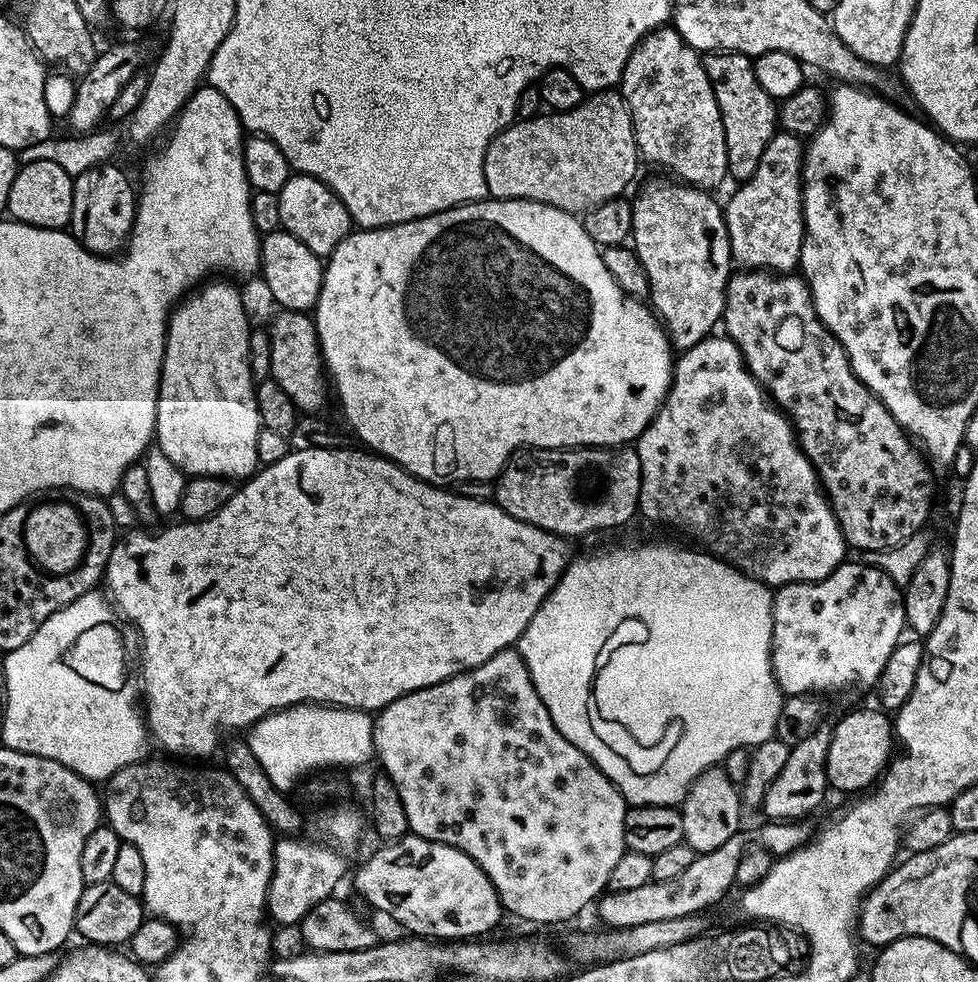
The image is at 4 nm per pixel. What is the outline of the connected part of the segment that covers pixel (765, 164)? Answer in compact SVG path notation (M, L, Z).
M783 130L777 131L758 158L758 170L754 170L754 174L737 187L740 189L729 198L728 204L726 200L723 205L732 259L741 269L767 270L773 274L792 274L797 271L804 245L804 149L801 137Z

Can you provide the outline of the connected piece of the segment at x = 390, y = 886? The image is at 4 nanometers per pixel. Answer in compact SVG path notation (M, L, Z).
M411 834L401 838L401 840L394 840L385 843L384 848L380 848L360 869L356 872L356 888L377 908L380 912L385 912L392 920L397 920L402 927L405 928L405 933L411 934L416 938L431 938L436 942L464 942L469 938L480 938L488 932L502 917L502 909L500 906L500 899L498 898L498 890L494 890L494 882L490 882L490 878L486 878L486 874L482 870L482 866L478 866L478 862L474 862L474 858L470 858L461 848L455 848L449 844L442 842L434 842L427 840L421 836L413 836Z

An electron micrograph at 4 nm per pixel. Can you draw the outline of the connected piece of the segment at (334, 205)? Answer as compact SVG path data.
M294 174L286 186L282 186L275 200L276 212L280 215L279 227L298 238L302 246L314 250L318 257L331 256L333 250L353 231L352 215L346 206L321 180L313 176Z

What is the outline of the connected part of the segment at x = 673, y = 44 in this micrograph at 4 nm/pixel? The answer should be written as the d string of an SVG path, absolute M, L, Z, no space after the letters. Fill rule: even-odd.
M675 27L656 28L636 43L636 48L624 67L618 92L624 97L624 103L628 105L628 113L632 115L636 150L643 159L645 156L654 167L664 171L661 173L690 184L693 188L716 190L723 180L729 179L726 134L722 130L722 118L718 110L718 102L714 98L714 90L710 86L710 78L706 78L701 53L689 46L676 33Z

